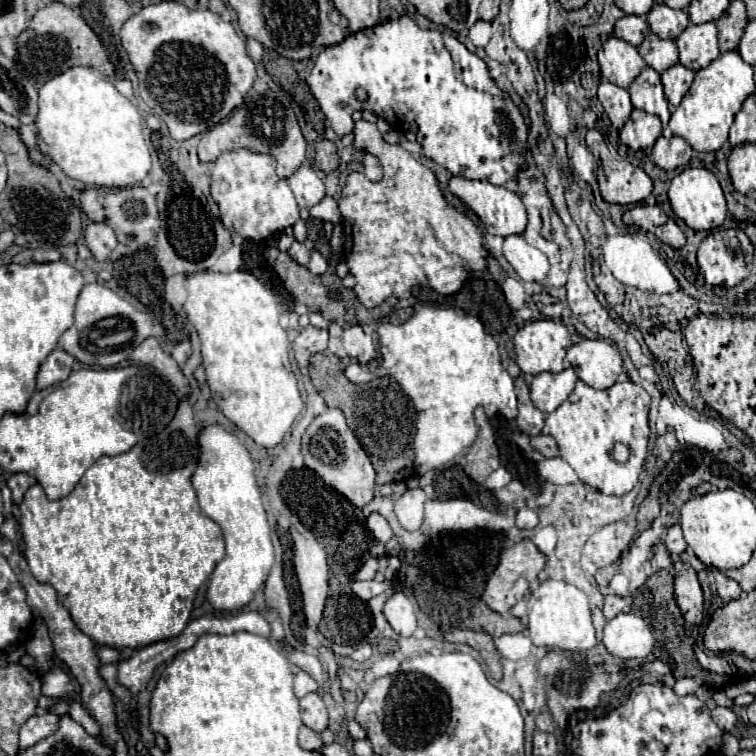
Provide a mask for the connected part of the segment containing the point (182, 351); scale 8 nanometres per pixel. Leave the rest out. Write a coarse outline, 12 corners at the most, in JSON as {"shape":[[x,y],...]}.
{"shape":[[190,340],[172,348],[172,358],[184,366],[190,356]]}

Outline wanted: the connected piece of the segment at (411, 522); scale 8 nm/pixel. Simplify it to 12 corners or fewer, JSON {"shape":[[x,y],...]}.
{"shape":[[406,490],[394,506],[404,530],[418,530],[426,494]]}

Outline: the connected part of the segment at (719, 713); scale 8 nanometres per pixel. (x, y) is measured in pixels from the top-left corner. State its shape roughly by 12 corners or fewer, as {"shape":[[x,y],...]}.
{"shape":[[722,706],[712,710],[712,718],[724,732],[732,730],[736,712]]}

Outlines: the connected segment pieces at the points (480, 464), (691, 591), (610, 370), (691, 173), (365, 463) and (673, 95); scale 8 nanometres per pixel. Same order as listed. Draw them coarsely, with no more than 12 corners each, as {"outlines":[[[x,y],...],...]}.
{"outlines":[[[482,408],[474,412],[480,428],[466,454],[464,472],[484,482],[498,466],[494,430]],[[674,562],[674,598],[686,622],[699,627],[704,596],[690,564]],[[578,338],[566,352],[592,388],[622,378],[622,358],[606,340]],[[706,168],[682,170],[668,198],[692,230],[718,228],[726,200]],[[342,410],[302,436],[304,464],[348,502],[374,498],[376,472]],[[674,64],[662,72],[664,96],[678,106],[694,72]]]}

